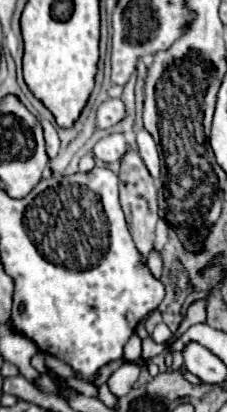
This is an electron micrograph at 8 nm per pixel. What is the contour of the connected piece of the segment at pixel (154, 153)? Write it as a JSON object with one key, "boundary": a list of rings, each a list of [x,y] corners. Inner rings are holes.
{"boundary":[[[143,130],[137,134],[137,146],[139,146],[139,152],[149,168],[149,172],[153,174],[153,178],[159,176],[159,150],[157,150],[157,144],[153,142],[153,138]]]}

